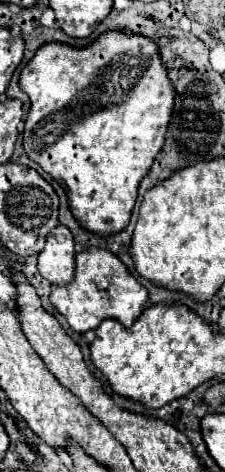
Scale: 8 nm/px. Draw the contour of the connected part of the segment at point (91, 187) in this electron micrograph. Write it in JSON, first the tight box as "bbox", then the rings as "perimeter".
{"bbox":[19,28,175,236],"perimeter":[[[113,28],[83,48],[61,42],[43,44],[21,70],[19,86],[31,98],[31,110],[23,130],[27,156],[49,172],[53,180],[67,186],[69,208],[85,230],[101,236],[121,232],[129,224],[137,186],[161,152],[173,116],[175,92],[155,40]]]}

